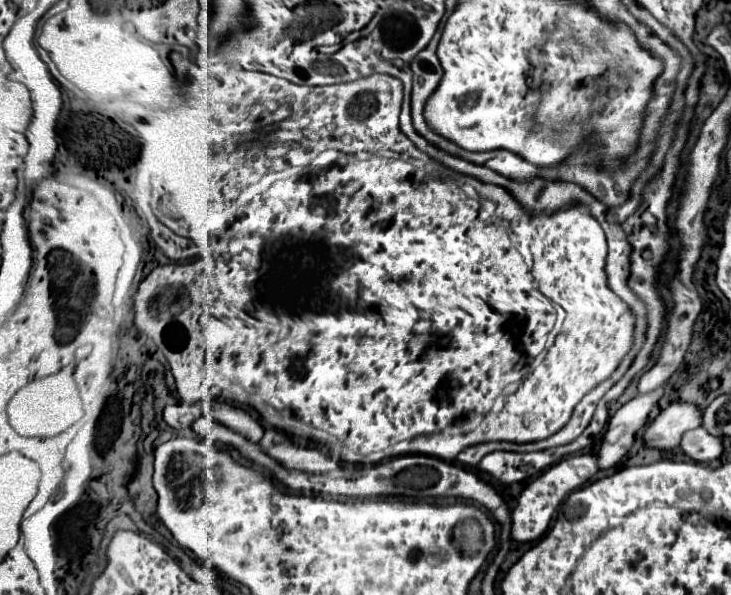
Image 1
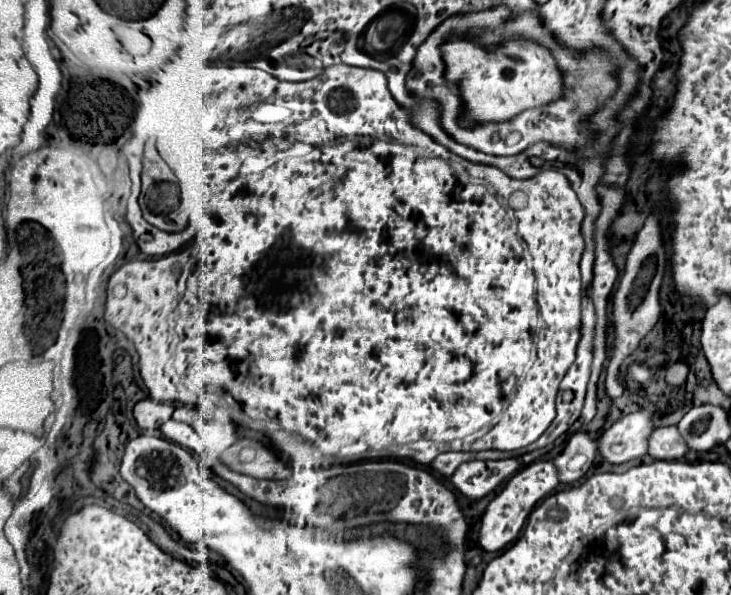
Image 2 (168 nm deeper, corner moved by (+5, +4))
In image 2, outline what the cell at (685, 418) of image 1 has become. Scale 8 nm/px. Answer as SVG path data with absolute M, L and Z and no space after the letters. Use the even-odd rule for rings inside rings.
M637 411L615 421L599 439L599 453L609 463L625 463L647 455L649 437L655 429L651 411Z

